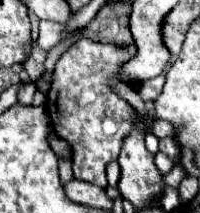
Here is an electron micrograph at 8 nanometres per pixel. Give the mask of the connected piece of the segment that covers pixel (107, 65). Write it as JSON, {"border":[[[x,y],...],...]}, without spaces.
{"border":[[[89,39],[73,43],[57,61],[53,71],[53,83],[47,93],[47,111],[53,123],[53,131],[65,139],[73,149],[73,175],[75,179],[107,187],[105,165],[115,161],[123,137],[133,127],[131,105],[117,97],[107,81],[115,77],[117,69],[135,55],[135,47],[119,49],[115,45],[99,45]]]}

